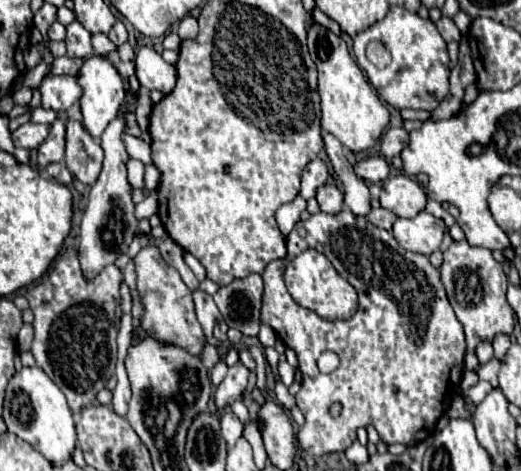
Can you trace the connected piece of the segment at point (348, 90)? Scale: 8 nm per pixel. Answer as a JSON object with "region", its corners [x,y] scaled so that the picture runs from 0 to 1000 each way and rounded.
{"region":[[[618,51],[591,55],[591,106],[610,144],[610,200],[618,212],[618,276],[641,285],[664,314],[687,323],[722,306],[722,293],[745,268],[749,242],[714,191],[710,174],[668,115],[664,89]]]}

